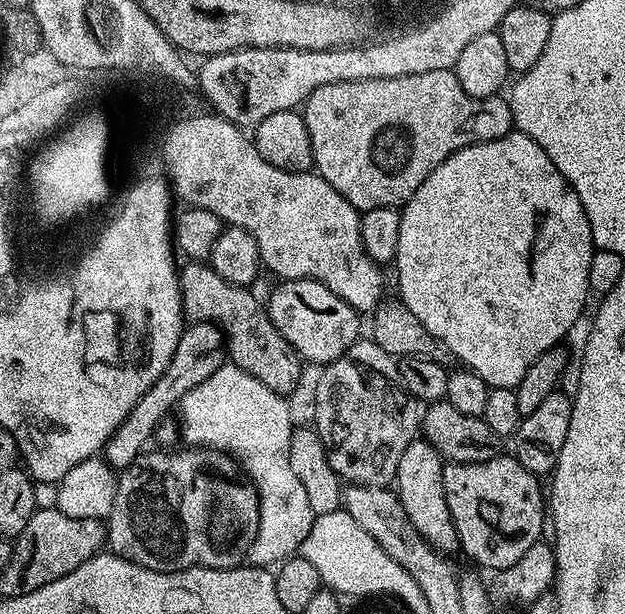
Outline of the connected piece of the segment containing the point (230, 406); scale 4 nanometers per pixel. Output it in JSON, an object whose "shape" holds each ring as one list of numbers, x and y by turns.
{"shape":[[224,363,220,369,213,371,213,375,209,375,209,379,190,389,177,406,177,413,183,416,183,437,187,440,184,442,191,447,232,453,243,464,250,484,259,492,259,526,249,554,250,564,255,567,275,567,287,558,296,556,316,519,313,507,309,507,309,498,305,496,305,487,301,487,289,463,289,439,293,422,287,401,284,394,269,391,261,379,253,379,253,375,241,371,241,367]]}

